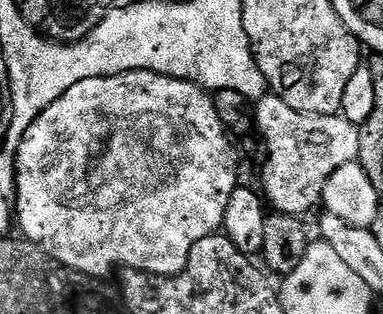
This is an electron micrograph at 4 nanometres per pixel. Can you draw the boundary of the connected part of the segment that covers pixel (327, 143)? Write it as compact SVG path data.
M266 95L261 98L260 101L256 102L255 105L255 129L258 134L261 135L262 139L267 143L267 151L269 157L266 159L263 166L263 172L265 172L265 193L263 197L270 206L278 213L286 213L292 217L304 218L305 213L309 213L313 208L318 208L321 205L321 192L323 187L327 183L327 179L331 179L331 175L335 175L335 171L339 171L339 167L344 165L354 164L359 158L359 143L361 142L361 131L358 126L352 125L346 117L340 115L311 115L310 113L300 113L295 111L295 107L287 107L287 103L283 103L283 99L272 95Z

